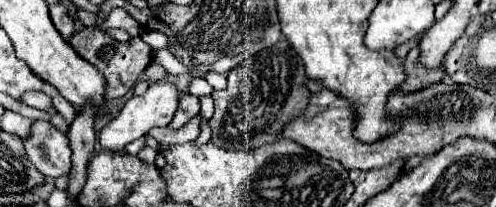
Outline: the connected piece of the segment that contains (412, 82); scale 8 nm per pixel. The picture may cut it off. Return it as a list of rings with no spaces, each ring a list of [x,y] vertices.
[[[413,47],[413,49],[407,53],[405,63],[411,65],[411,75],[409,75],[409,67],[407,67],[407,79],[405,79],[405,83],[401,85],[401,91],[409,93],[409,91],[417,91],[417,89],[429,87],[431,83],[439,83],[439,81],[441,81],[443,67],[441,67],[441,69],[425,69],[425,67],[419,63],[419,49],[417,49],[417,47]]]

